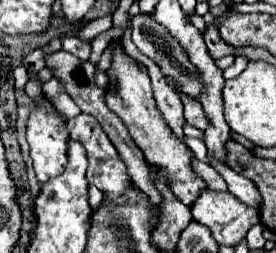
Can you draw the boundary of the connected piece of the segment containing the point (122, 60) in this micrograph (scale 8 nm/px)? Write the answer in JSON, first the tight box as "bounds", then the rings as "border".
{"bounds":[105,39,207,205],"border":[[[113,39],[109,43],[109,49],[113,51],[111,53],[111,67],[105,73],[107,73],[107,79],[113,79],[113,83],[117,83],[117,95],[109,95],[109,89],[105,91],[107,107],[125,123],[125,127],[129,129],[129,135],[133,137],[137,147],[141,147],[141,151],[145,153],[149,163],[157,165],[161,175],[165,175],[169,179],[173,193],[185,205],[191,205],[197,199],[197,195],[203,189],[207,189],[207,185],[191,169],[191,151],[189,151],[189,147],[183,145],[175,137],[171,127],[165,123],[161,111],[157,109],[155,99],[153,99],[153,91],[151,91],[151,79],[147,75],[147,67],[143,63],[131,59],[125,53],[119,39]]]}

